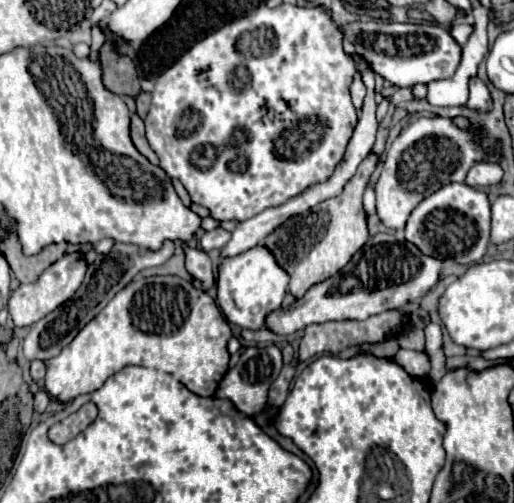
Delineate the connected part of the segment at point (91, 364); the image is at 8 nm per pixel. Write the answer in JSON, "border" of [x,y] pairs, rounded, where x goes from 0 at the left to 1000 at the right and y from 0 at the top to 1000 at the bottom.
{"border":[[[346,549],[268,553],[237,573],[222,588],[222,600],[214,600],[191,628],[183,628],[148,664],[140,684],[132,684],[113,708],[105,708],[105,716],[86,716],[86,771],[101,791],[117,799],[136,799],[156,783],[191,775],[218,744],[233,740],[245,728],[284,728],[342,748],[342,755],[354,759],[381,787],[416,787],[432,748],[444,736],[447,704],[440,696],[440,684],[447,672],[451,656],[440,632],[397,577],[381,577],[370,561]]]}

